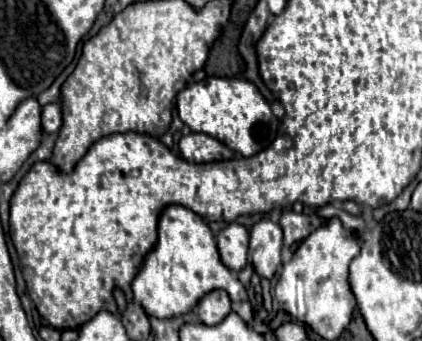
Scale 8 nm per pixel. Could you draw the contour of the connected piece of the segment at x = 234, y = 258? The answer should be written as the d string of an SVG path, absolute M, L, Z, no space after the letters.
M230 223L218 233L216 241L222 263L230 271L238 273L248 259L248 231L238 223Z

